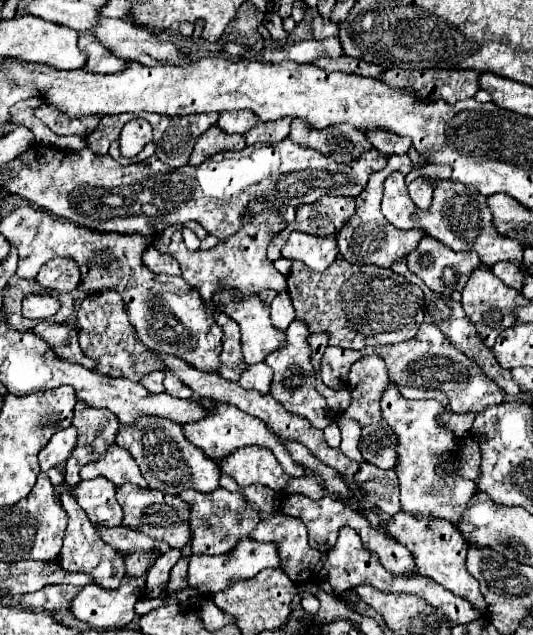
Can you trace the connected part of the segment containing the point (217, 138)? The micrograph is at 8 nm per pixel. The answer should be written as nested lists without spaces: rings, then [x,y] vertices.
[[[211,126],[203,136],[197,138],[195,148],[189,156],[189,164],[197,164],[197,158],[209,158],[217,152],[243,150],[243,148],[245,148],[243,134],[227,134],[227,132],[221,132],[219,126]]]

